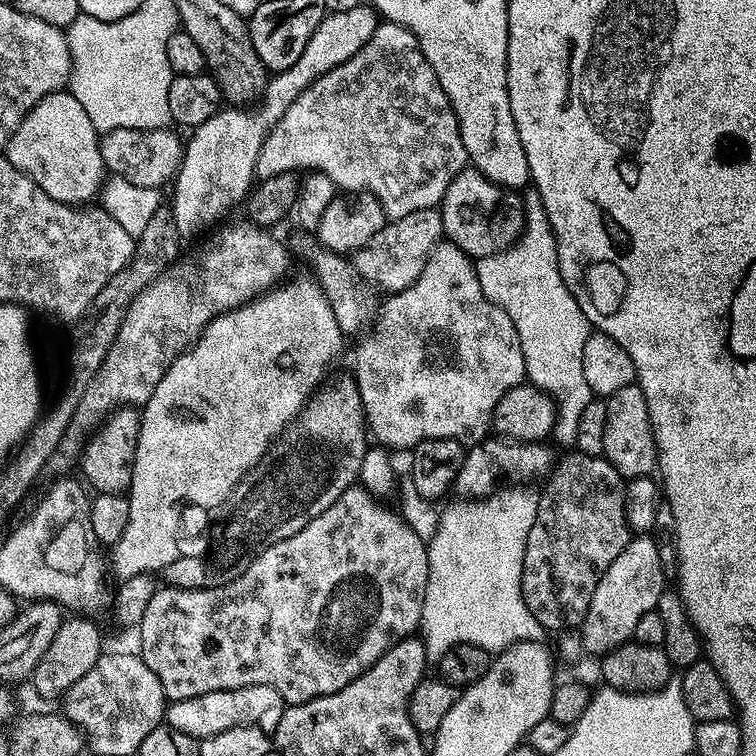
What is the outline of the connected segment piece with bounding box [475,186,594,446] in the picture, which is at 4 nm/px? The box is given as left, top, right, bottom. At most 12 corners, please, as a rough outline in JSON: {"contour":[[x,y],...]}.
{"contour":[[534,186],[514,247],[475,261],[514,322],[525,377],[555,401],[551,439],[575,445],[594,398],[594,329],[558,266]]}

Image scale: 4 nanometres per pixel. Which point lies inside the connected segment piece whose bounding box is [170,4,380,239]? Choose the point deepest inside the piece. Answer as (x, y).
(218, 170)

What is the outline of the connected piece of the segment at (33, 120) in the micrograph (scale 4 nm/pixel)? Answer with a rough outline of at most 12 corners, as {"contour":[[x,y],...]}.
{"contour":[[71,91],[10,138],[12,165],[62,204],[106,183],[100,137]]}

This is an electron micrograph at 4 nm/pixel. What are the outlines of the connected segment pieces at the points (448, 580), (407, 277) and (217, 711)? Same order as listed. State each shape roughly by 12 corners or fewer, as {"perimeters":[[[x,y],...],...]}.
{"perimeters":[[[539,495],[440,512],[419,627],[429,661],[545,639],[522,594]],[[439,207],[388,220],[355,253],[388,294],[422,274],[441,243]],[[274,686],[171,701],[169,728],[197,742],[279,713]]]}

